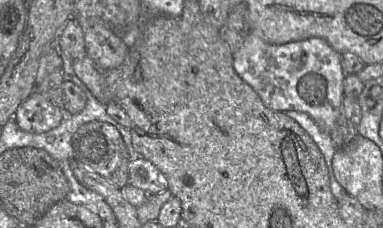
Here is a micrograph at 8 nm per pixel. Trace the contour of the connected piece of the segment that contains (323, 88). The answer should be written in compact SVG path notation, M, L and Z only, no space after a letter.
M247 32L242 42L242 45L236 52L232 54L232 57L233 57L233 68L236 74L244 82L246 82L249 86L252 87L252 89L258 94L258 96L260 97L260 99L262 100L263 104L266 107L275 111L282 111L282 112L290 110L301 111L307 113L324 131L330 132L333 129L336 120L339 116L340 107L344 97L343 82L346 74L342 69L341 54L336 52L324 39L319 37L312 37L301 41L293 41L285 44L274 45L267 43L266 41L264 41L263 39L261 39L252 32Z

